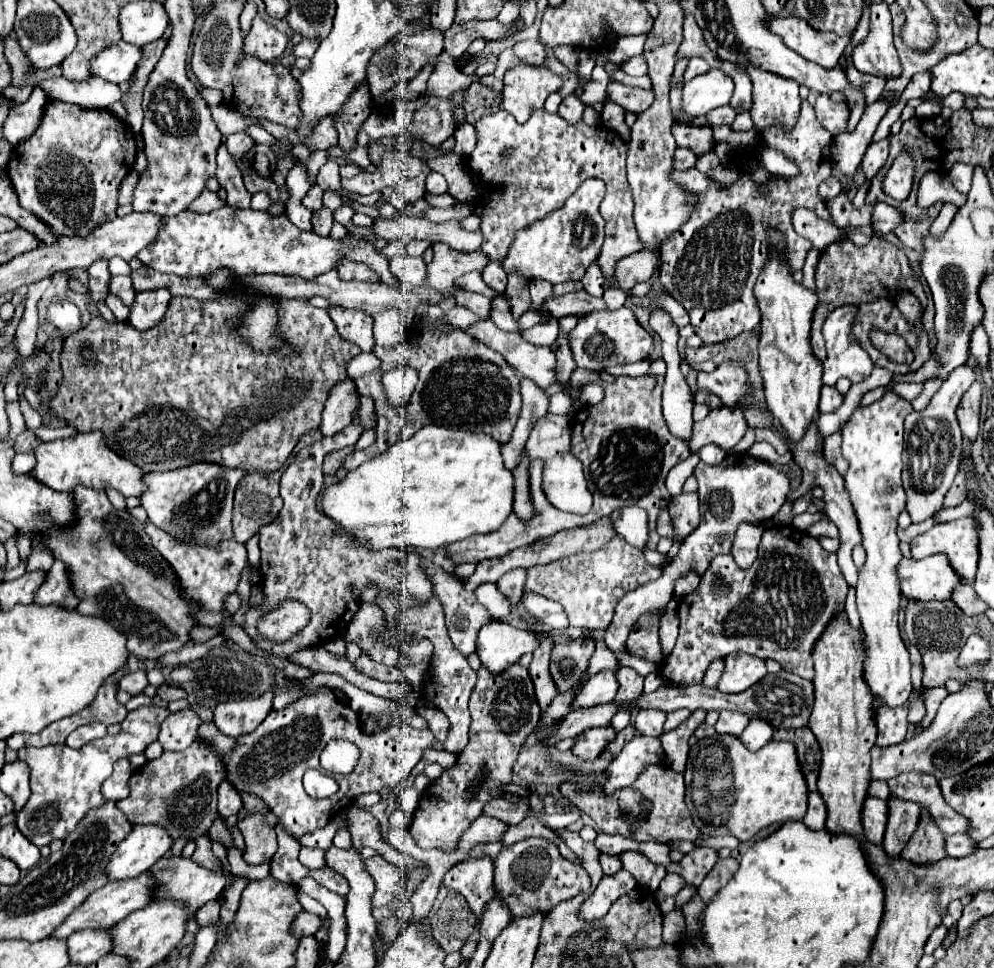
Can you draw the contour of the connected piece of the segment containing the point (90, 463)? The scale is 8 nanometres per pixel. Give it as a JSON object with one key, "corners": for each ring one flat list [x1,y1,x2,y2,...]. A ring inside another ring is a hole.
{"corners":[[99,431,77,433,67,439,39,443,33,449,33,453,37,457,37,463,31,471,31,475,55,491,69,493,69,491,73,491,75,485,85,485,91,489,115,489,123,497,131,497,131,495,141,495,141,491,145,489,145,485,141,481,141,477,143,477,141,471,137,471,137,467,133,463,129,463,127,459,115,455,103,443,103,435]]}

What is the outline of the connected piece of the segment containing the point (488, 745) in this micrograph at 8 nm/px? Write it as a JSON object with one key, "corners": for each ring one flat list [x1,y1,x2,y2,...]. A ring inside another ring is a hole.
{"corners":[[519,663,499,675,491,675,481,667,469,699,469,711,471,729,467,747,461,751,457,765,443,771,443,775,423,791,413,815,409,833,421,849,457,849,465,829,469,829,469,825,483,813,483,805,491,799,503,797,501,787,511,783,511,767,517,761,525,739,537,729,541,719,533,681,529,671]]}

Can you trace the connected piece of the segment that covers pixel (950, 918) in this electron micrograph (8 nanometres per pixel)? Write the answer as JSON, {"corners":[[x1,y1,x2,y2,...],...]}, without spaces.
{"corners":[[951,901,949,903,949,909,947,909,945,917,943,917,943,925,949,929,953,923,957,923,959,917,962,915,962,910,963,905,961,905,961,901]]}

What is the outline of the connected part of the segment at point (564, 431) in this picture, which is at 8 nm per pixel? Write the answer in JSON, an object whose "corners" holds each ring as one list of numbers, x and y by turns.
{"corners":[[545,415,539,419,525,443,525,453,529,459,543,461,543,493,549,497,553,507,567,513,587,513,591,509,593,497,587,489,587,481,583,475,583,465,577,457,569,453,571,443,571,419,565,415]]}

